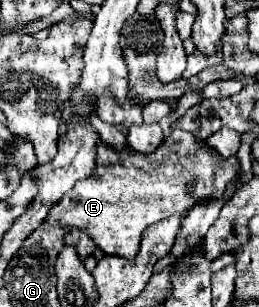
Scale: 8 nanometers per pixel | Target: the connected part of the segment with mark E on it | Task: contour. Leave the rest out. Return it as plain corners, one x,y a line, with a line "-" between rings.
175,128
171,136
149,156
117,154
101,142
97,146
97,166
87,180
77,182
49,210
47,222
61,228
81,228
105,252
125,260
135,258
145,226
173,214
187,214
197,204
223,198
229,184
241,182
239,158
221,158
217,150
197,140
191,132

